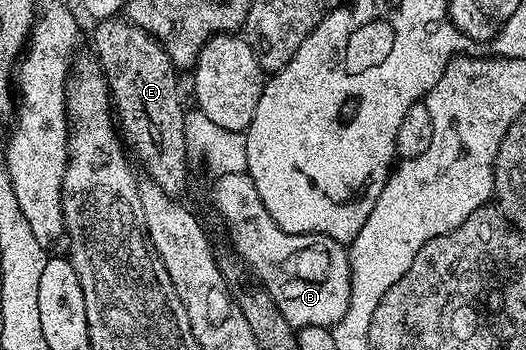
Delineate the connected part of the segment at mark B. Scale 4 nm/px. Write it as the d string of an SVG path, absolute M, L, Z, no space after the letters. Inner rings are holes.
M218 175L216 181L214 207L222 214L230 230L233 254L250 268L255 280L265 287L272 301L280 305L280 313L284 313L295 329L306 326L334 328L344 313L348 313L350 304L350 256L347 248L327 235L293 235L280 229L280 225L272 221L268 209L264 209L264 201L260 201L260 193L256 193L256 185L249 175Z

